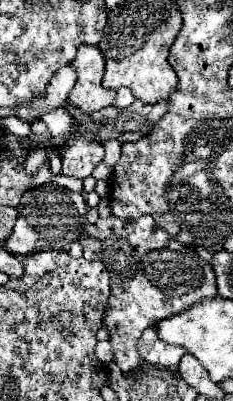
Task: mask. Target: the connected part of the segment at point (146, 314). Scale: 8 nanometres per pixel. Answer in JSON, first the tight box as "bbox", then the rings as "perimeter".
{"bbox":[79,215,217,373],"perimeter":[[[111,215],[99,219],[93,225],[85,225],[79,243],[83,245],[85,259],[103,261],[111,273],[111,297],[103,325],[109,329],[115,363],[123,373],[143,365],[143,357],[139,357],[137,351],[137,341],[143,335],[143,329],[189,309],[189,305],[197,305],[203,299],[217,295],[211,265],[199,259],[189,247],[179,245],[171,235],[163,233],[153,217],[119,221]]]}

